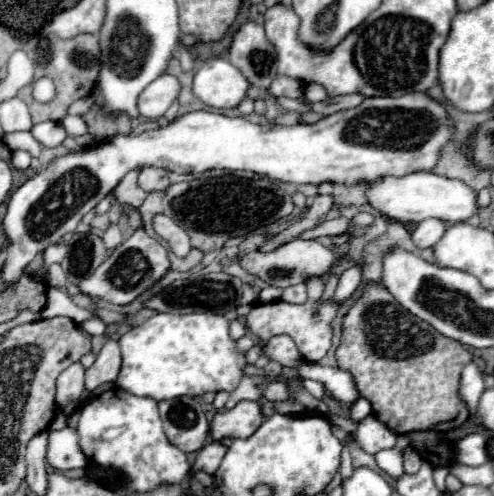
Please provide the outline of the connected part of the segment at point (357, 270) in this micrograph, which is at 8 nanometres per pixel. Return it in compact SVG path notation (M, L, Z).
M358 263L358 265L352 265L350 269L346 269L344 273L342 273L342 277L340 277L340 281L338 281L338 287L336 287L336 291L334 291L334 295L332 295L332 303L334 305L342 305L354 291L356 291L356 287L360 285L360 281L362 281L362 265Z

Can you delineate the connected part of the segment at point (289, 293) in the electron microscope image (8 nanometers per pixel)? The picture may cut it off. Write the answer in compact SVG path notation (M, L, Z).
M304 283L284 289L284 295L282 295L282 301L286 301L286 303L306 303L306 299L308 299L308 295L306 295Z

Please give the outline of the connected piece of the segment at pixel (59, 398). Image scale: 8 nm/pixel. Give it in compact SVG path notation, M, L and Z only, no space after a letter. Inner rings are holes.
M80 361L72 363L68 369L64 369L58 377L58 393L56 393L56 403L58 407L66 407L70 401L80 399L84 391L84 367Z

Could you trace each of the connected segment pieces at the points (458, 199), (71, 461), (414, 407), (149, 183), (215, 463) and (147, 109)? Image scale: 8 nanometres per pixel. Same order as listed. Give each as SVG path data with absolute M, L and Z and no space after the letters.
M430 171L410 173L404 177L384 177L368 185L368 203L384 217L400 221L400 223L420 223L428 217L436 217L442 221L458 223L468 221L476 211L476 193L464 181L448 179Z
M64 427L58 431L48 431L48 455L46 461L56 471L68 471L86 467L88 459L78 445L78 433L72 427Z
M366 283L360 299L344 315L336 359L340 369L354 375L360 395L372 403L376 419L398 435L426 429L452 431L470 417L458 395L458 383L472 353L438 333L428 321L408 313L384 285Z
M144 167L140 171L138 181L140 181L140 187L144 191L160 191L160 189L166 189L170 185L168 171L160 169L160 167Z
M212 441L212 443L204 445L204 447L198 451L196 461L192 463L192 467L190 467L190 473L188 473L188 475L190 475L190 477L194 477L198 471L206 471L206 473L214 475L214 473L216 473L216 469L220 467L220 461L222 461L224 453L226 453L226 447L224 447L224 445L220 445L220 443L216 443L216 441Z
M160 75L138 95L138 111L142 117L158 119L166 113L170 103L178 97L180 83L172 75Z

